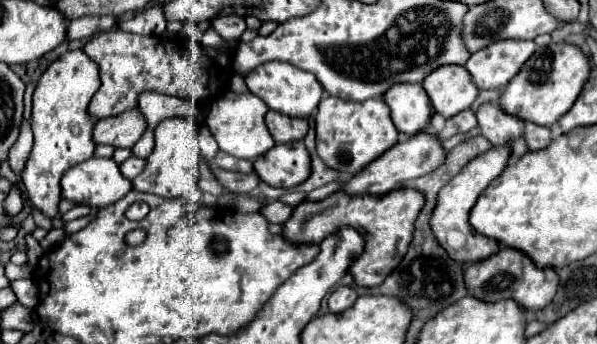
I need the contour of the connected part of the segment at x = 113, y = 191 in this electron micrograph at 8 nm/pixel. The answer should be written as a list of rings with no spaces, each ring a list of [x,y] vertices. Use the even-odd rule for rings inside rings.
[[[89,158],[69,170],[61,176],[61,192],[63,200],[73,202],[75,206],[91,206],[91,208],[103,208],[107,204],[113,204],[115,200],[123,198],[131,190],[131,182],[123,178],[119,172],[119,166],[113,162],[113,158]]]

